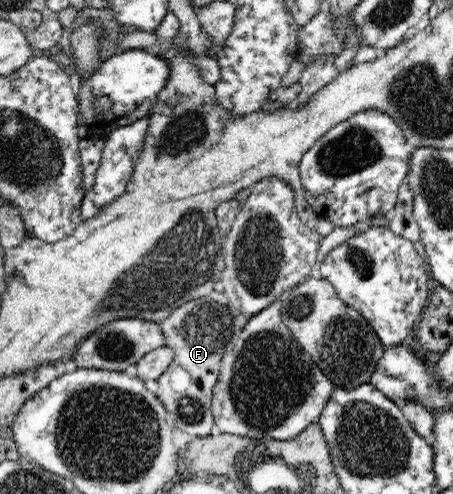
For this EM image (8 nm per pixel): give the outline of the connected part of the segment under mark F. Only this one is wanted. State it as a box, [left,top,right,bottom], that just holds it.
[156,291,238,438]

